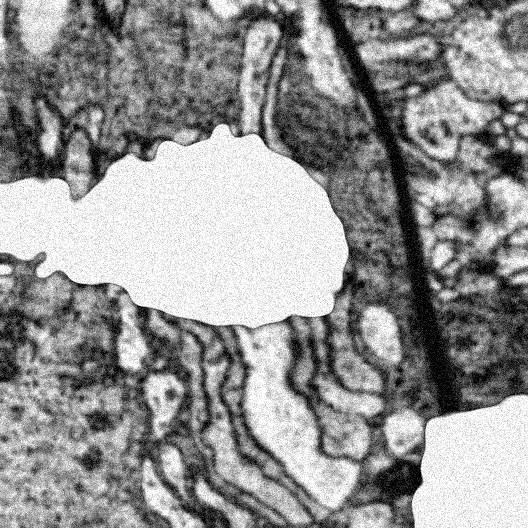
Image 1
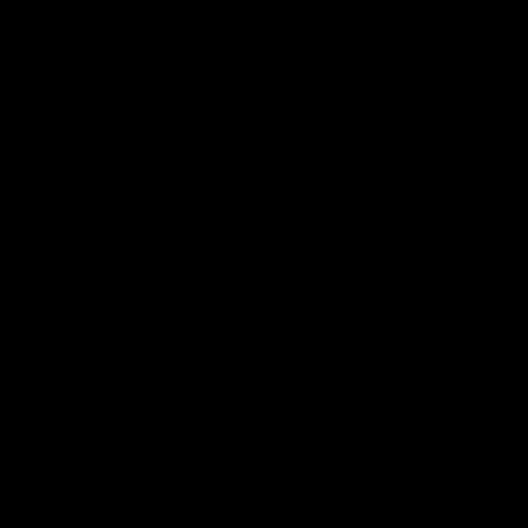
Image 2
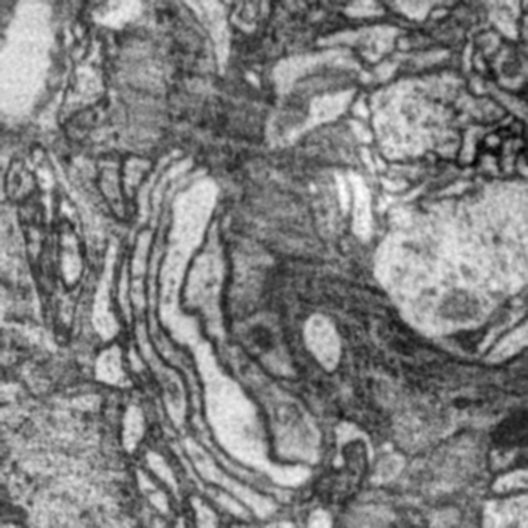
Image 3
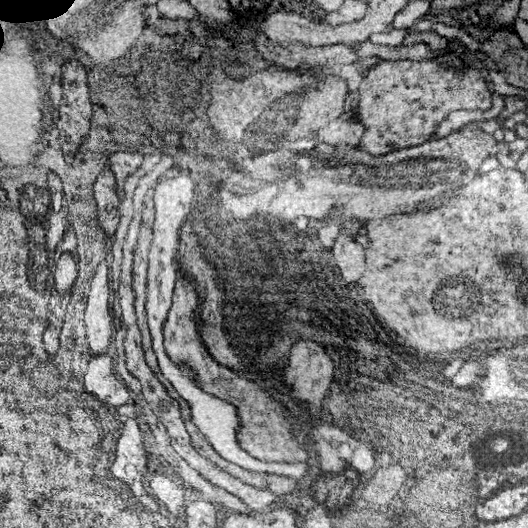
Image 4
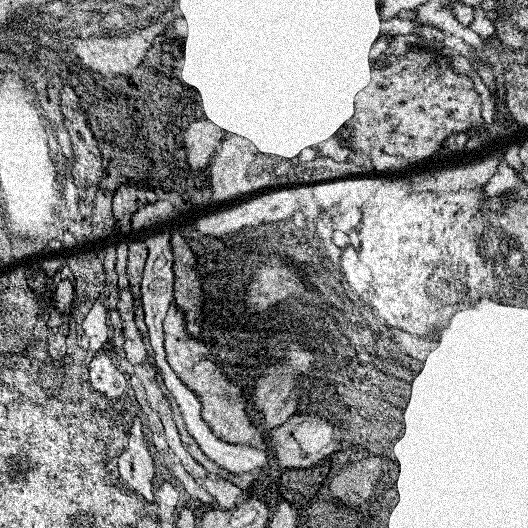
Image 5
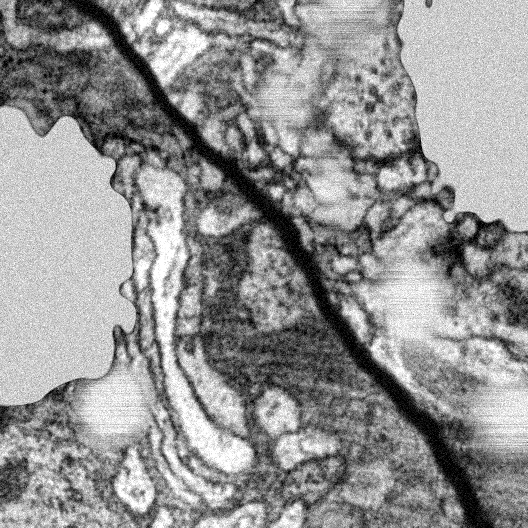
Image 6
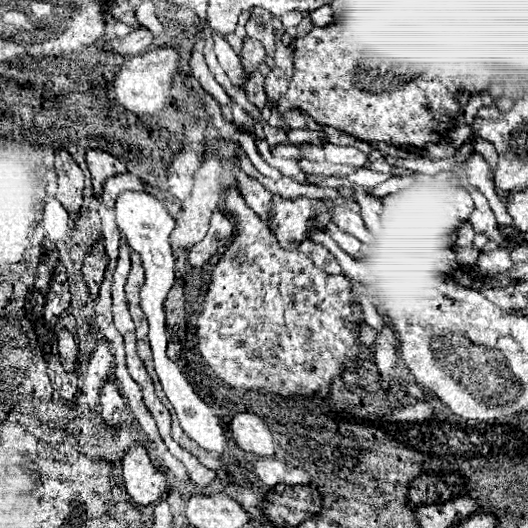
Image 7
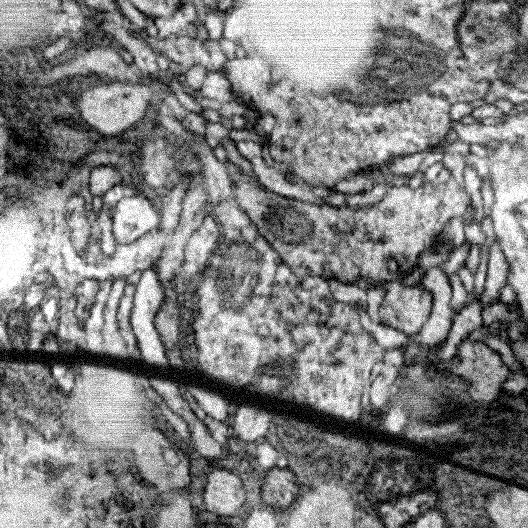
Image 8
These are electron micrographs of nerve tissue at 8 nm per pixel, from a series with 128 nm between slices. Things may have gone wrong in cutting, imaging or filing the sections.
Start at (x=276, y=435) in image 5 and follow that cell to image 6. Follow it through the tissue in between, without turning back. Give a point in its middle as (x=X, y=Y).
(x=294, y=449)

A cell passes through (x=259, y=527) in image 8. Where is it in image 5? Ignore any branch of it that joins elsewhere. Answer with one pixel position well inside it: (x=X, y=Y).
(x=283, y=522)

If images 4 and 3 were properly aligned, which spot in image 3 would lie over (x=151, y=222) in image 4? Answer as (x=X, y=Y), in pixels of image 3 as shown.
(x=160, y=230)

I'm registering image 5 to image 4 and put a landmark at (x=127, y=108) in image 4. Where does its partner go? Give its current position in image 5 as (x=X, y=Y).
(x=142, y=134)

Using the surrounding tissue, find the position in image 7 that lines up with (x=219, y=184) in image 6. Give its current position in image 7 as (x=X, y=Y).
(x=215, y=212)

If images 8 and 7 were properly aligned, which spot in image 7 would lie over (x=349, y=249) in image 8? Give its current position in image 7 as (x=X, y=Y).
(x=339, y=226)

